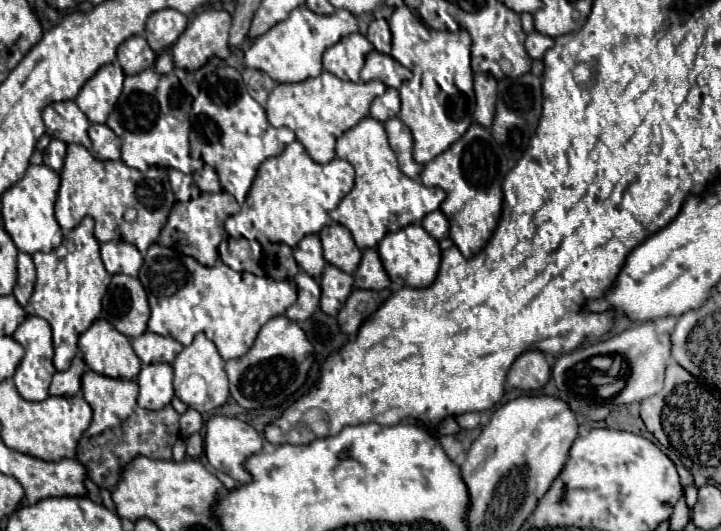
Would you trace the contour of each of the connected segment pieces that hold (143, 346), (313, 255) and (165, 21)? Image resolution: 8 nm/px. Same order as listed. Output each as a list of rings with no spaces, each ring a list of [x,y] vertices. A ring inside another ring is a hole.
[[[145,331],[143,335],[131,339],[131,345],[137,353],[137,357],[149,365],[149,363],[173,363],[173,359],[181,353],[183,345],[173,337],[163,337],[151,331]]]
[[[307,235],[305,239],[301,239],[301,243],[293,247],[293,257],[305,273],[309,273],[313,279],[321,279],[321,271],[325,269],[325,257],[317,235]]]
[[[161,9],[149,15],[145,25],[145,39],[149,47],[153,47],[153,51],[159,55],[179,39],[185,27],[187,27],[187,15],[175,9]]]

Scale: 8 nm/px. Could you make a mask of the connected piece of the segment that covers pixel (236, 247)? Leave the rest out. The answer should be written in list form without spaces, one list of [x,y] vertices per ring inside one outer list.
[[[227,238],[219,245],[222,261],[238,272],[250,272],[257,276],[264,276],[265,271],[260,270],[263,259],[262,247],[258,241],[249,241],[246,238]]]

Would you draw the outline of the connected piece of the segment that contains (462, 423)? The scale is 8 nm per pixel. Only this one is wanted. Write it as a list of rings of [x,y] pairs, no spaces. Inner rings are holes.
[[[463,413],[463,415],[455,415],[455,421],[459,423],[459,427],[463,429],[473,429],[479,425],[481,415],[479,413]]]

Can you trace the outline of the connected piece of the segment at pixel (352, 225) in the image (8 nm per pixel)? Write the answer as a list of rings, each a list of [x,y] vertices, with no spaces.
[[[365,117],[361,123],[345,131],[337,139],[335,155],[355,167],[355,187],[329,215],[333,221],[351,231],[359,249],[377,247],[387,233],[399,231],[411,223],[421,223],[423,217],[431,211],[437,211],[445,199],[445,191],[439,187],[425,187],[421,181],[409,179],[401,173],[397,157],[389,147],[385,125],[373,117]]]

